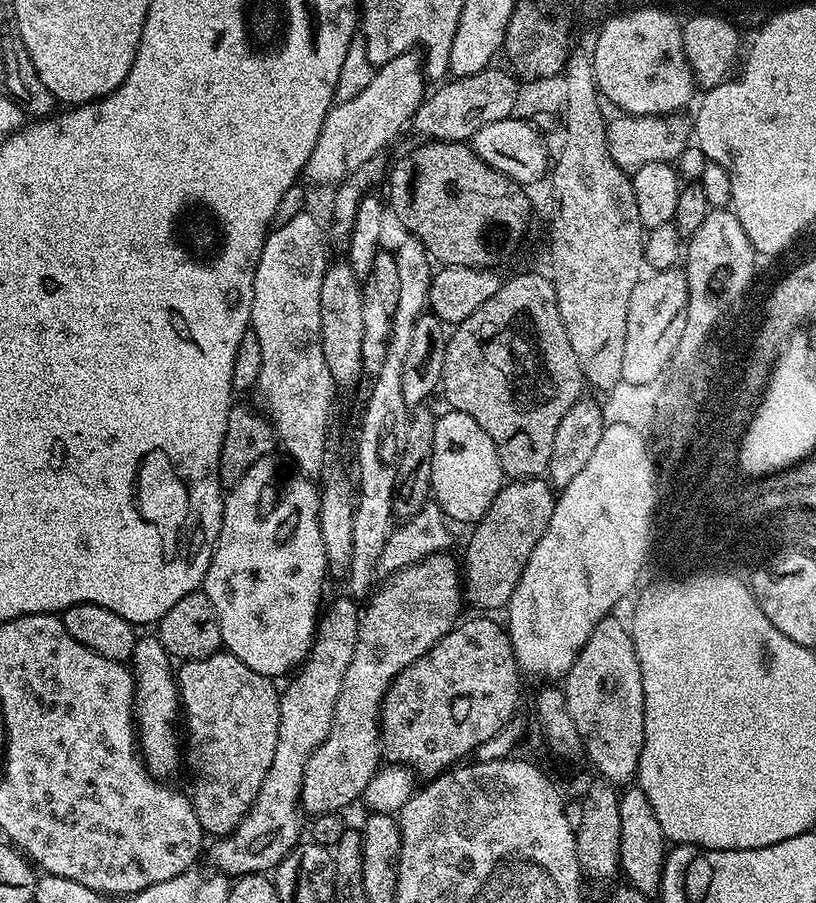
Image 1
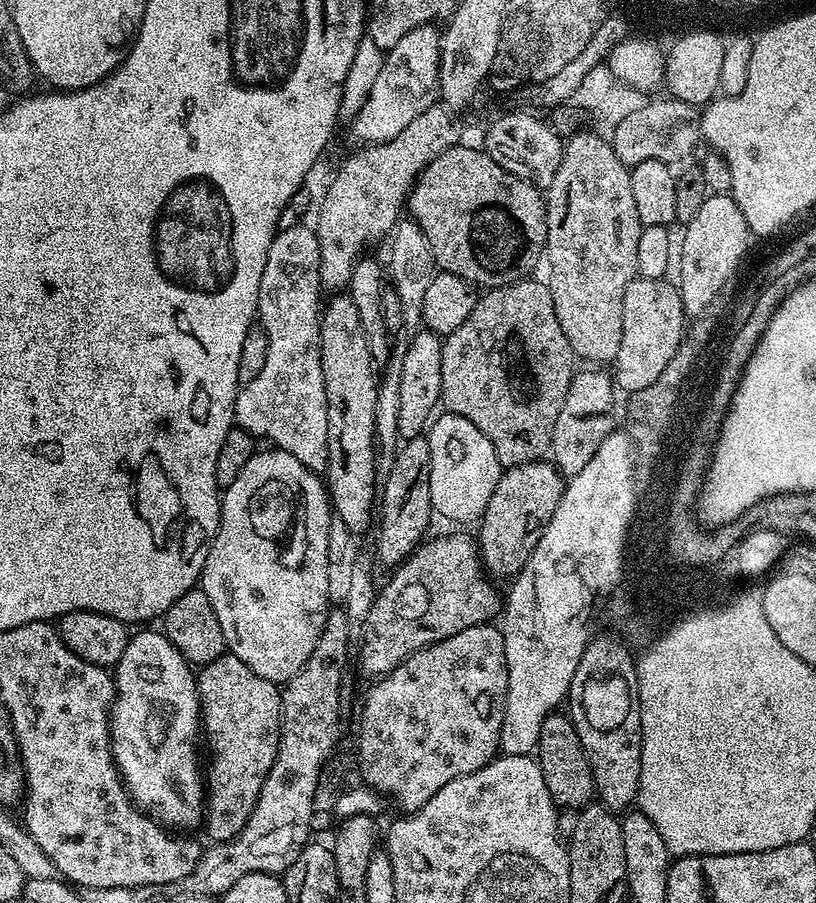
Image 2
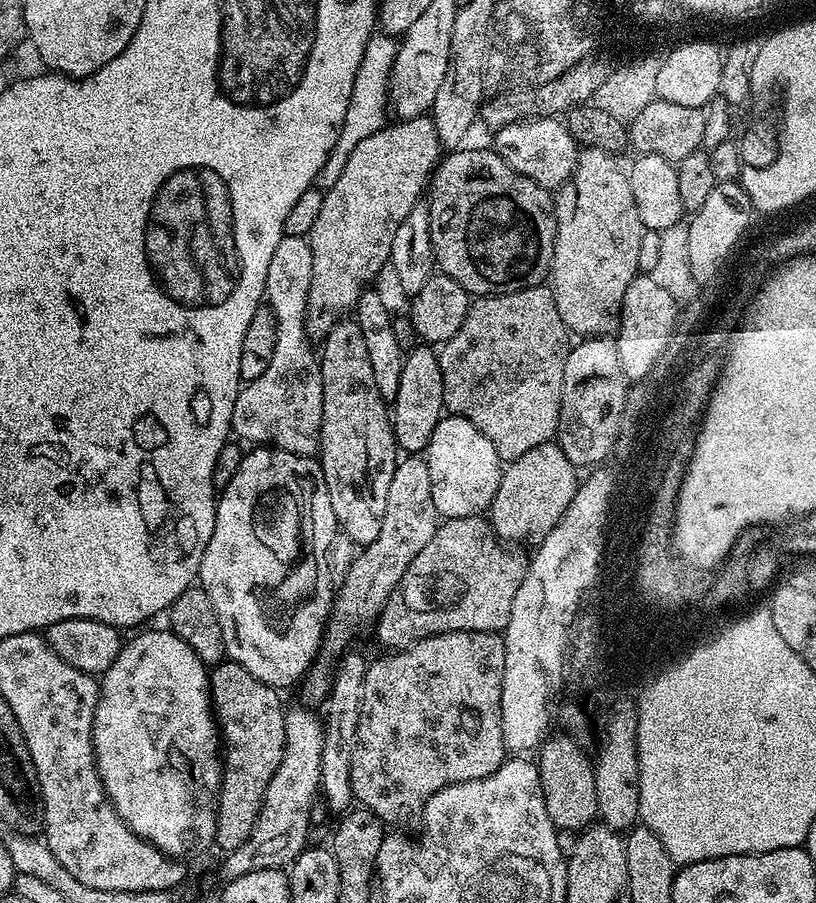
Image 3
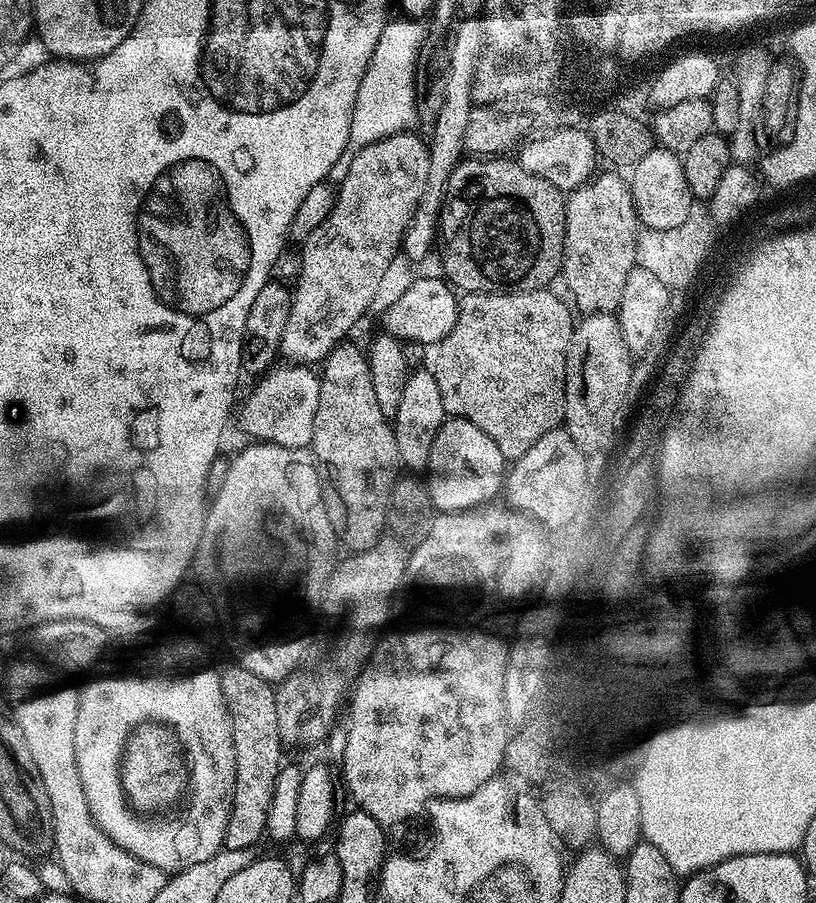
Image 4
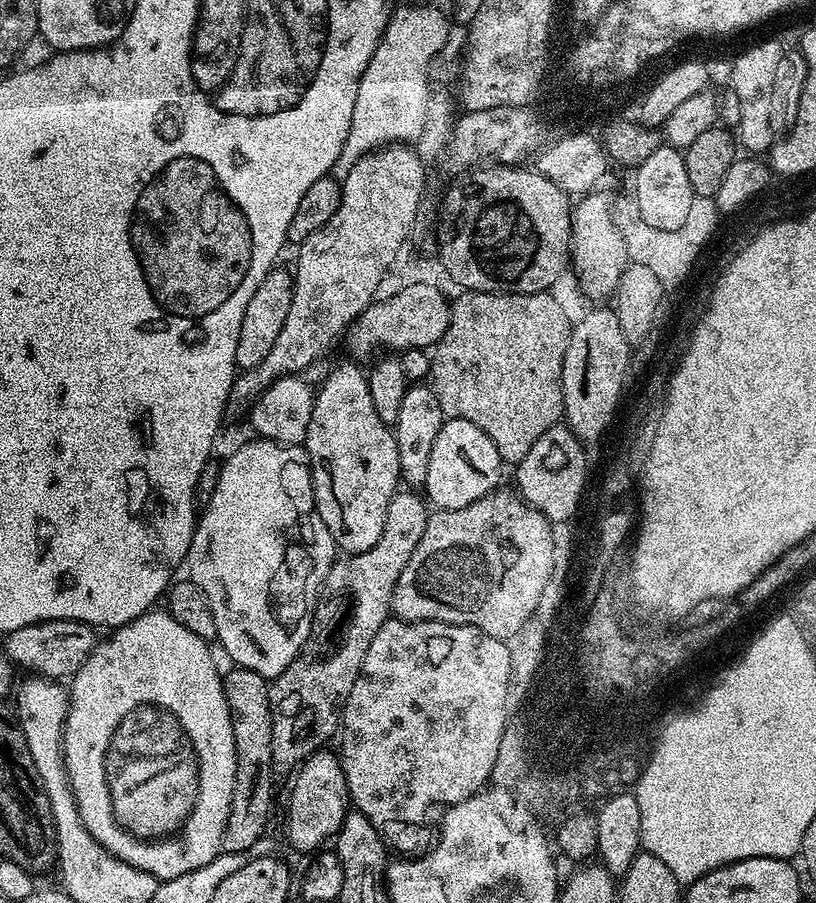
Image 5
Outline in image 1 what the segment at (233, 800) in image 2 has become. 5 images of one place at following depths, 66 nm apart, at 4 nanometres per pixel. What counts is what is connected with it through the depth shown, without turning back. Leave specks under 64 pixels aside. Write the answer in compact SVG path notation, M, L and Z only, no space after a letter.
M227 650L210 654L210 658L183 661L179 667L180 673L177 676L175 673L174 684L180 687L178 703L182 709L182 728L184 724L185 730L188 731L188 740L186 736L186 768L188 764L189 770L192 771L192 792L190 791L192 809L194 814L198 814L198 822L209 837L230 836L242 822L242 818L246 818L254 798L258 798L258 790L262 790L262 778L266 778L266 770L270 770L270 762L274 762L274 750L278 746L278 726L280 725L280 692L272 685L275 684L273 677L263 676L250 670L250 666L246 666L246 662L242 662L233 652Z

